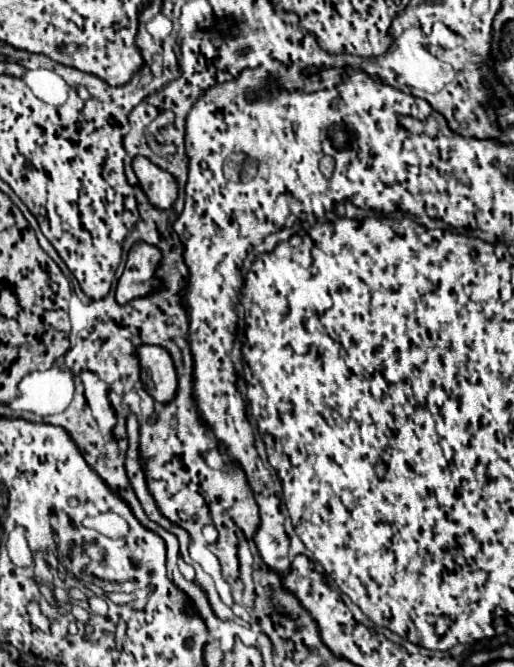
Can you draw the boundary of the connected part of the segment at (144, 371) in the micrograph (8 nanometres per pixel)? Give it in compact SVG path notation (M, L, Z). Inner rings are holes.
M140 345L136 357L140 361L140 381L144 389L158 403L168 403L176 395L178 385L170 353L158 345Z

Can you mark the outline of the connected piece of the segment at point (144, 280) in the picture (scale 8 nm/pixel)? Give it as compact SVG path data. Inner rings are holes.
M144 241L136 243L130 249L126 269L116 287L116 301L120 305L126 305L128 301L140 295L148 295L156 287L154 271L158 267L158 261L160 261L160 251Z

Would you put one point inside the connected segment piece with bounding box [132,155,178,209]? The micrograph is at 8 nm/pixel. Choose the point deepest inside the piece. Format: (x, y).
(160, 188)

